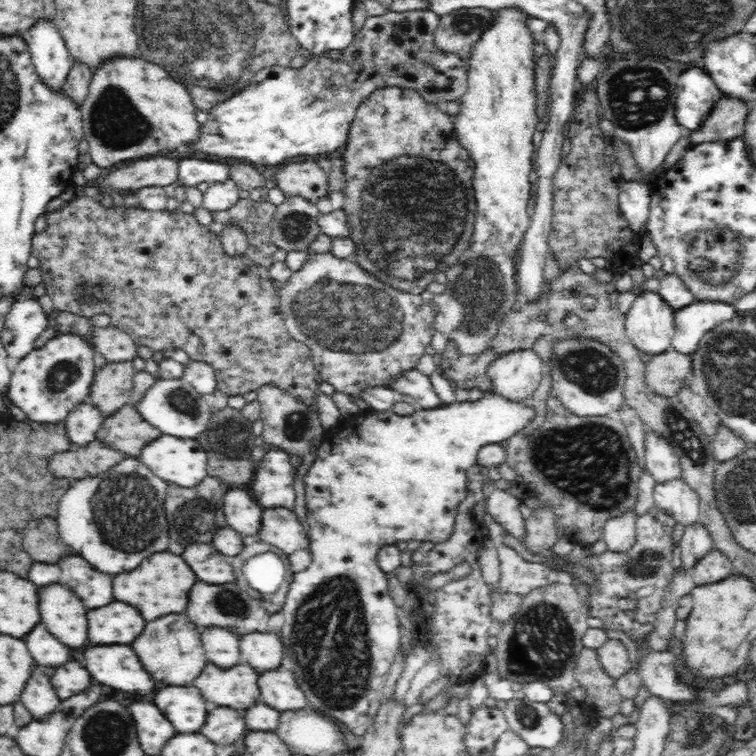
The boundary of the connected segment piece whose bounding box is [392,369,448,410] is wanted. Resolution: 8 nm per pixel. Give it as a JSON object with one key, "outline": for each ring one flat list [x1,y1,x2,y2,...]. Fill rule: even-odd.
{"outline":[[417,369,406,372,402,378,398,378,392,389,398,390,399,394,407,394,414,398,414,403,419,409,436,409,446,407,442,397,432,388,430,379,426,374,420,373]]}

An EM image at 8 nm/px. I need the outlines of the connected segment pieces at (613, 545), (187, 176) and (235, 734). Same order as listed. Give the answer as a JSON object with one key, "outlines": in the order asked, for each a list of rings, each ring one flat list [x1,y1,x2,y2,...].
{"outlines":[[[633,511,626,512,621,518,613,519,604,526,603,540,610,553,624,555,634,547,637,536,636,522,637,516]],[[193,157,177,159,176,161,176,179,184,188,197,186,203,181,215,183,229,179,224,164]],[[212,710,202,726,202,734,216,744,233,744,246,730,244,712,241,710]]]}

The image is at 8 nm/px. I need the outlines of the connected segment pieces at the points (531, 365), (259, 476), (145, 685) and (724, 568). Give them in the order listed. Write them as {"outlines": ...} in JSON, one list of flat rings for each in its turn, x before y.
{"outlines":[[[533,347,504,354,502,358,498,358,498,360,490,366,490,377,492,377,492,381,494,381,494,388,492,389,494,389,494,391,500,391,500,393,504,393,506,397,512,397,512,399,524,399,532,394,538,387,545,366]],[[275,447,270,450,259,467,251,483,253,498,260,507,270,509,274,507,293,508,295,492,293,478,296,474,287,461,287,453]],[[112,644,86,650,86,666,102,684,134,694,152,694,158,688,156,676,144,668,132,646]],[[714,549,696,564,690,576,694,585,702,586,721,582,732,574,735,574,735,572,731,561,722,552]]]}

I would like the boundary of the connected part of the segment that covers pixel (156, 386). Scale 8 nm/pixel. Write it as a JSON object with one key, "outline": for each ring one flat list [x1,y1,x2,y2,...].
{"outline":[[184,377,174,380,161,378,156,381,152,385,152,388,144,394,142,402,136,403,136,407,138,407,144,419,150,422,150,424,154,424,156,428,162,430,162,434,172,434,172,436,178,436,178,438,192,438,192,440,194,440,198,434,204,432,204,426,208,426,214,411,212,407,208,406,205,395,196,391]]}

